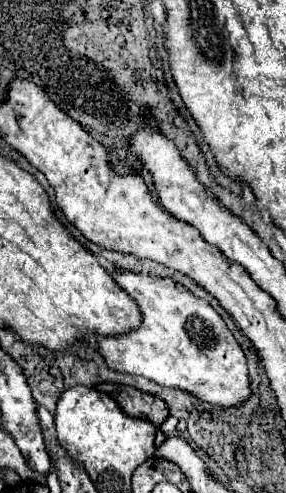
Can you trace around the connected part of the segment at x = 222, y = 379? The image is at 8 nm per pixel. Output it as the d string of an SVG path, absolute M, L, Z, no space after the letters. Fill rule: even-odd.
M119 272L113 278L139 304L141 314L143 314L143 324L139 330L123 334L119 338L97 336L99 354L105 358L109 368L123 372L123 374L143 376L165 388L177 388L177 390L189 392L201 402L209 402L213 406L223 406L223 408L239 406L251 396L247 358L241 346L237 344L237 340L233 338L231 330L227 328L227 324L223 322L223 318L205 300L193 296L189 290L185 290L181 284L175 284L169 278L155 280L145 274L135 274L135 272Z

